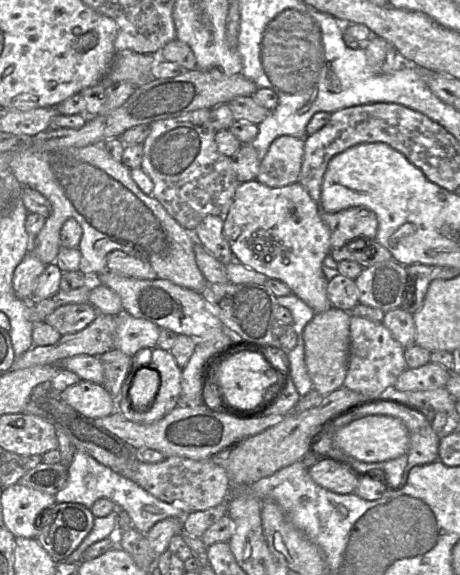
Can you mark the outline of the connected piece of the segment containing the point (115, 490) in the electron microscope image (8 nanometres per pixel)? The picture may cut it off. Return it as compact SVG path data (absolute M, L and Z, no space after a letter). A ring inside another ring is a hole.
M76 450L69 465L69 477L66 486L55 494L55 498L57 503L75 502L83 504L90 511L97 499L107 498L113 501L116 507L126 511L133 527L143 535L146 535L158 521L168 517L184 518L188 513L192 512L186 505L173 505L156 498L134 481L100 464L93 457L80 450ZM87 475L92 475L94 478L88 479L88 482L85 483L84 478Z

